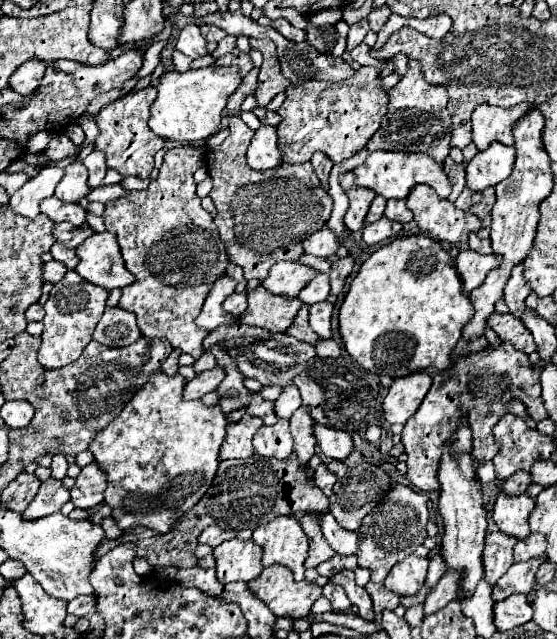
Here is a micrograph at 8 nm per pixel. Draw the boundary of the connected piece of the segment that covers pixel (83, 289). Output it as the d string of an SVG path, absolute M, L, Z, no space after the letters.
M67 271L67 275L53 285L49 293L49 301L45 303L45 329L43 329L43 343L39 349L39 361L47 369L59 369L69 363L73 363L85 345L93 339L95 325L99 323L99 317L105 311L109 291L101 289L97 285L91 285L83 277L79 277L75 271Z

